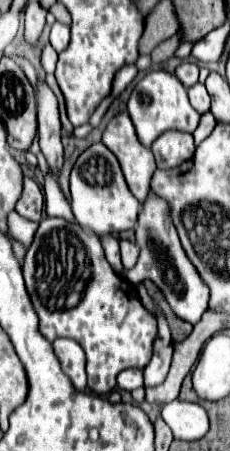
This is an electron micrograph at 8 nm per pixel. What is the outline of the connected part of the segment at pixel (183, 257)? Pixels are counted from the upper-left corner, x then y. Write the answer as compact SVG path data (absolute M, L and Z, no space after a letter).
M145 200L143 210L139 214L139 222L137 222L137 244L141 248L137 266L125 274L121 274L123 278L127 278L131 284L137 284L141 280L153 280L159 290L165 294L169 306L173 308L173 312L187 320L187 322L199 322L199 318L203 316L203 312L209 306L209 286L203 282L203 278L197 274L197 268L189 262L177 230L171 222L169 216L169 206L163 200Z

